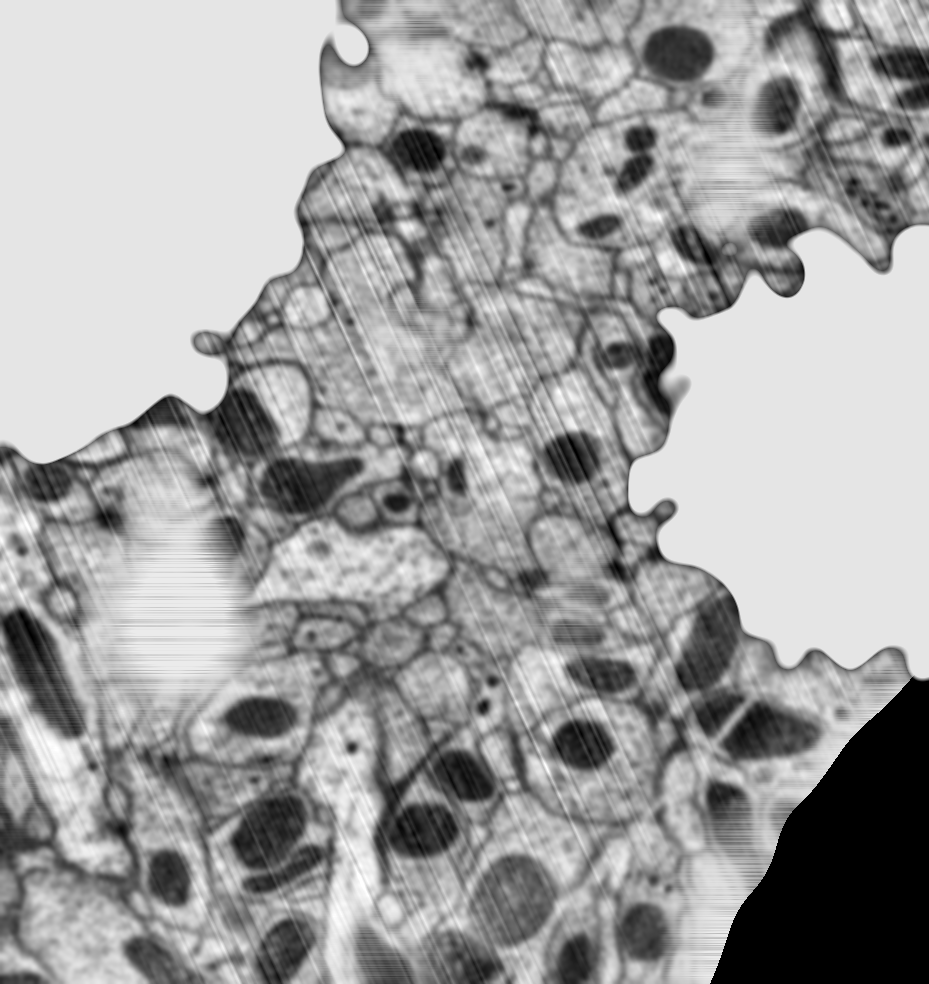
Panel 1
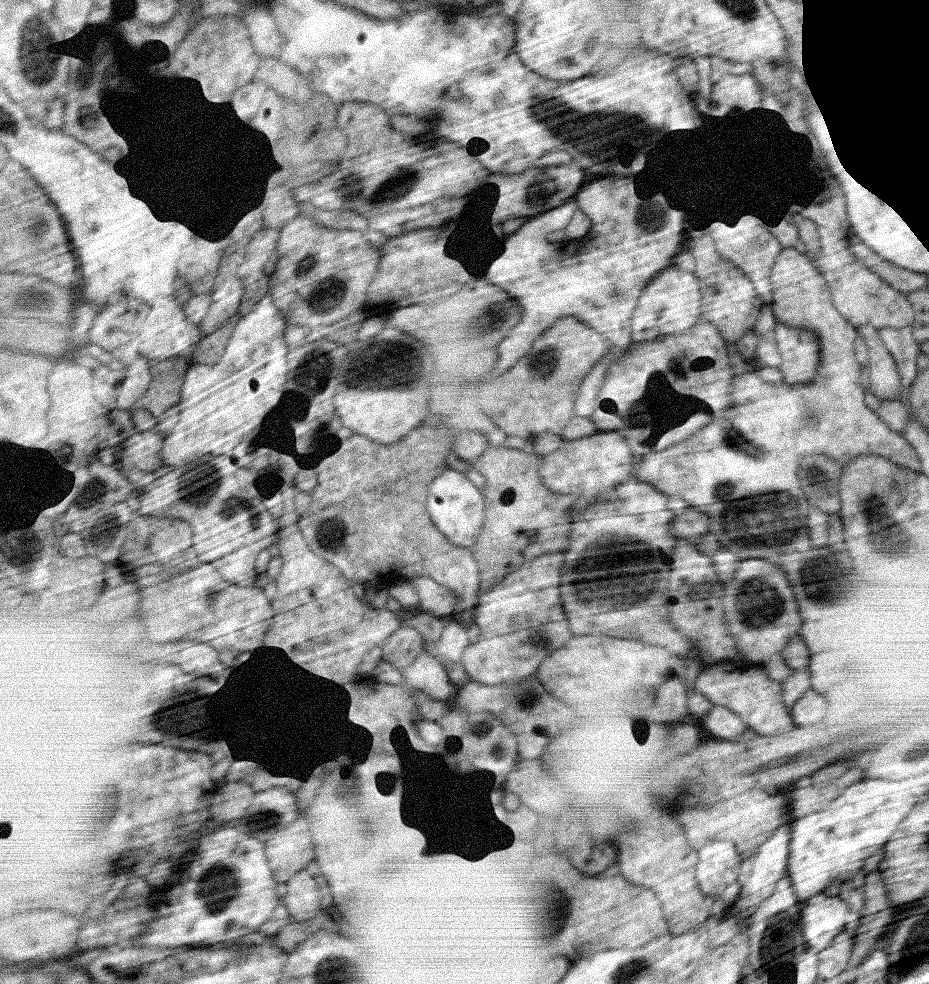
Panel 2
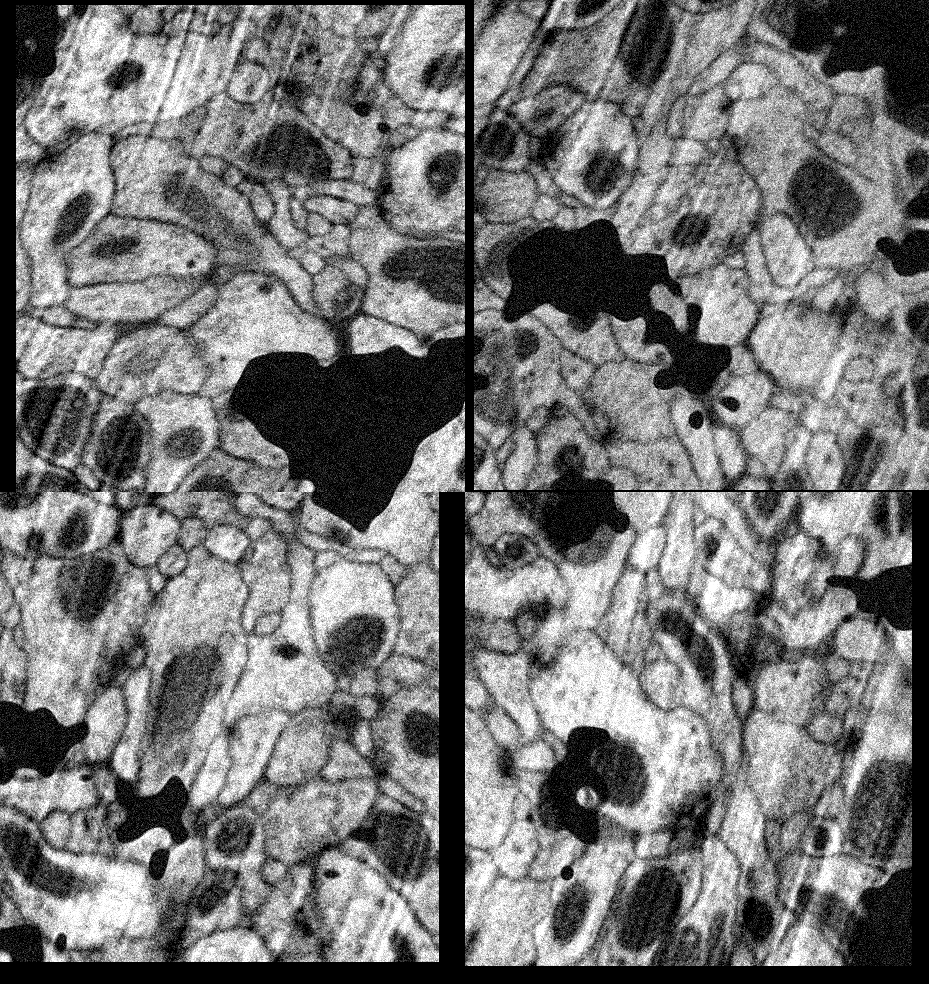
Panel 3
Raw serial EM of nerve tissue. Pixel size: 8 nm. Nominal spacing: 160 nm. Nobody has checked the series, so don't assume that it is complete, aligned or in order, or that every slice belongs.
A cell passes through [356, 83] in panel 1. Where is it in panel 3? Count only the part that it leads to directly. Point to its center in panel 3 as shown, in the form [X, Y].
[154, 357]

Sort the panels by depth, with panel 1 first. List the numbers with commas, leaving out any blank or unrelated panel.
1, 2, 3

